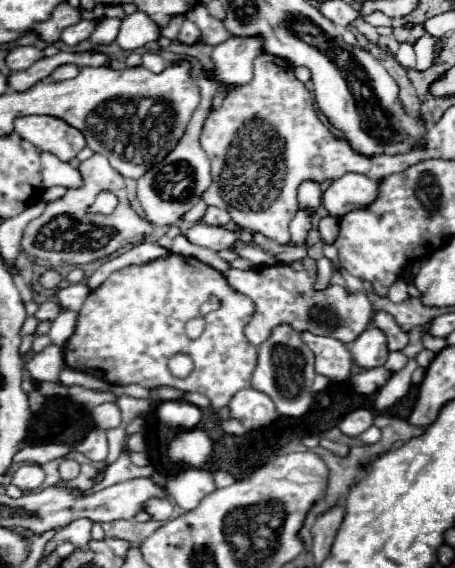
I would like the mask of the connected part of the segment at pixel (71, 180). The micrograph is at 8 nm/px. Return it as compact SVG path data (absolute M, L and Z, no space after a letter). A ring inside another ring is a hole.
M42 153L42 161L44 161L44 181L42 181L44 189L52 185L62 185L66 189L82 187L84 181L76 163L64 163L52 153Z

